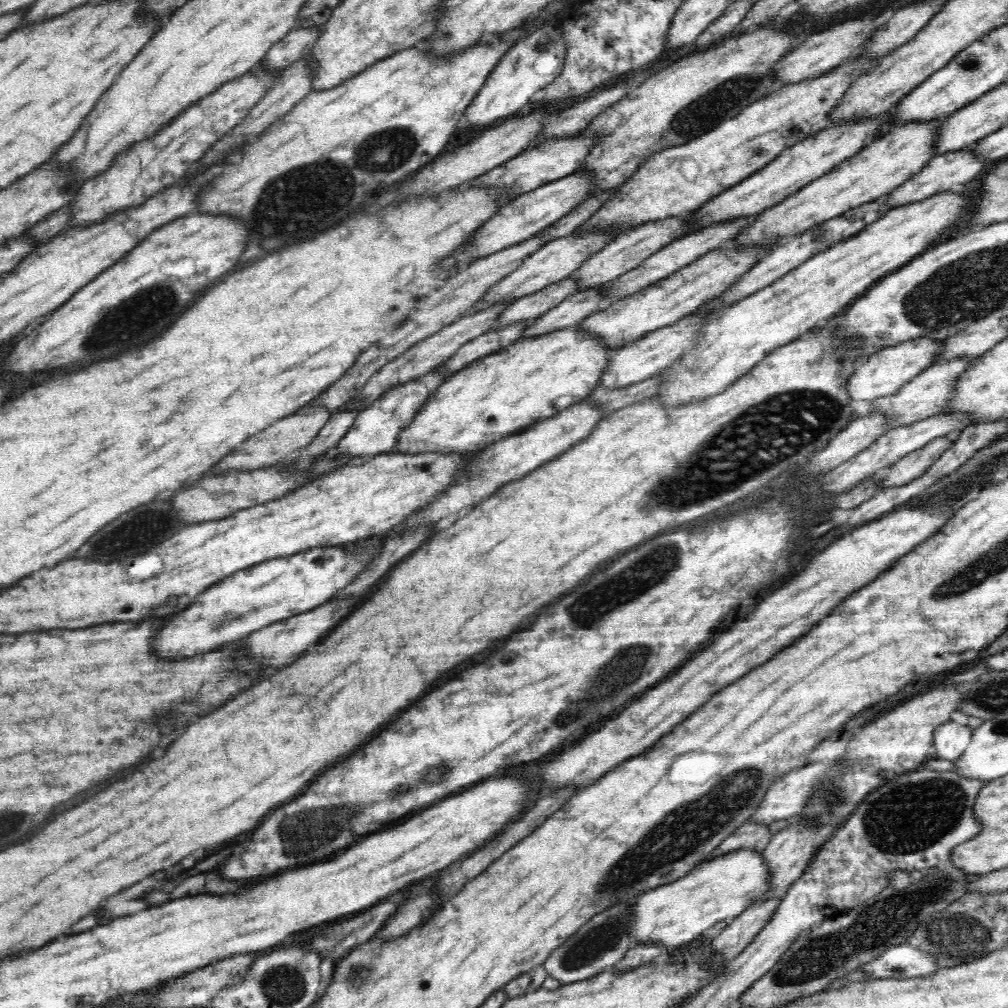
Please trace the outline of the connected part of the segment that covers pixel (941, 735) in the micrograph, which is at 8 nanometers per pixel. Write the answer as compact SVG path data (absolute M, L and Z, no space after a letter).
M952 720L938 726L933 734L933 755L954 763L954 760L964 755L972 740L972 733L973 729L969 725L961 725Z

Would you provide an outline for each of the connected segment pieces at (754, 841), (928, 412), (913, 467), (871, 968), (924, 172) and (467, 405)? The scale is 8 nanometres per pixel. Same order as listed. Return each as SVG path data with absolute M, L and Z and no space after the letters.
M751 818L742 827L736 829L734 834L725 838L722 844L706 858L706 861L739 848L754 849L763 853L771 838L772 834L768 826L753 822Z
M966 357L934 362L926 368L924 372L912 378L908 384L901 386L900 390L896 391L896 394L876 398L870 406L869 412L880 411L880 413L888 415L888 430L940 414L944 411L944 408L948 406L948 402L952 400L954 382L956 382L966 370L970 369L972 362L975 362L975 360L966 359Z
M948 436L938 437L930 441L926 446L911 452L902 457L896 464L890 466L885 475L884 480L880 482L880 488L888 488L908 484L912 480L916 480L925 470L928 470L948 450L954 442Z
M908 942L888 948L876 960L860 968L872 978L896 980L924 978L938 969L937 960L932 954L914 948Z
M974 146L966 149L953 150L951 153L936 155L928 160L918 173L914 174L906 182L892 190L892 193L886 196L886 202L891 209L906 206L910 202L922 202L928 196L934 196L938 192L950 191L957 187L962 187L966 182L970 182L976 178L976 174L983 172L989 163L984 161L982 157L974 155Z
M578 325L548 334L520 337L510 346L473 360L466 368L448 376L446 382L440 384L440 388L424 402L412 422L400 430L396 444L398 453L454 453L462 456L484 450L493 442L520 433L534 422L586 399L599 384L613 353L615 349L608 347L600 337L578 329Z

